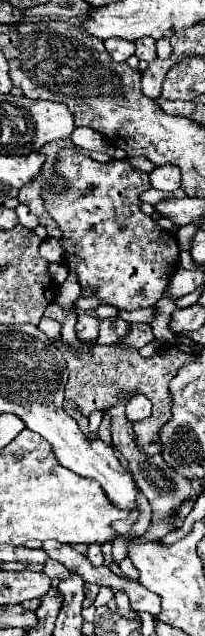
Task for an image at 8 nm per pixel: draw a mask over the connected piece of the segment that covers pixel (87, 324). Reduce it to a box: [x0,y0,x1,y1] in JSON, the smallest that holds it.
[76,314,100,342]

